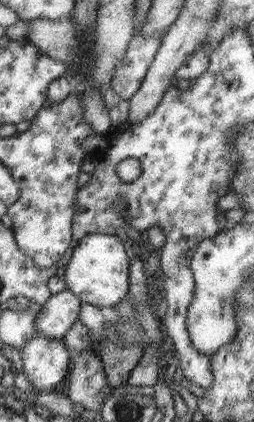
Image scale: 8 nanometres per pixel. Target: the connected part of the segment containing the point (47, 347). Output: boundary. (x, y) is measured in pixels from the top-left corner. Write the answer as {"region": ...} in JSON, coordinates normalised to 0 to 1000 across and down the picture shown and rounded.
{"region":[[[142,789],[118,808],[71,827],[83,841],[87,884],[146,919],[150,931],[205,931],[260,896],[280,865],[283,834],[252,808]]]}

